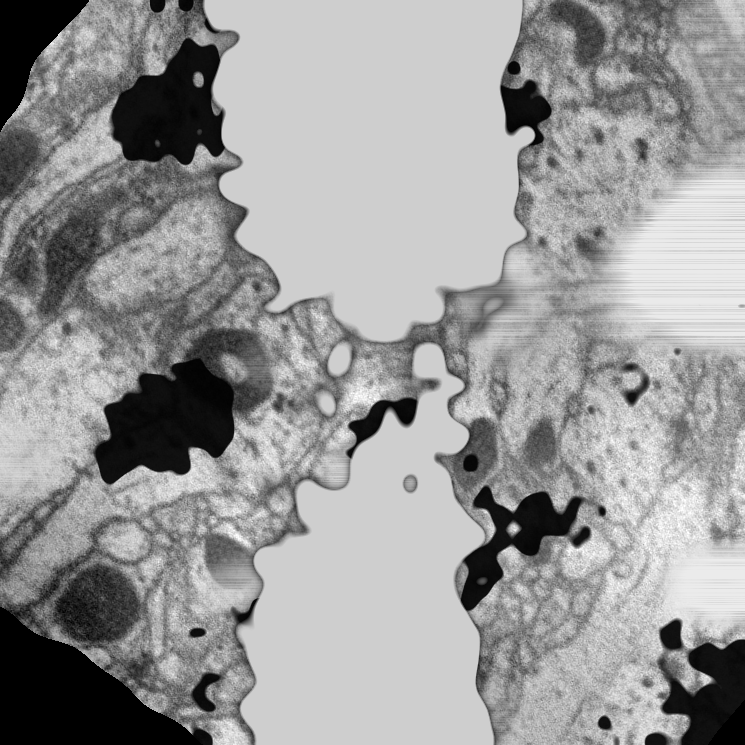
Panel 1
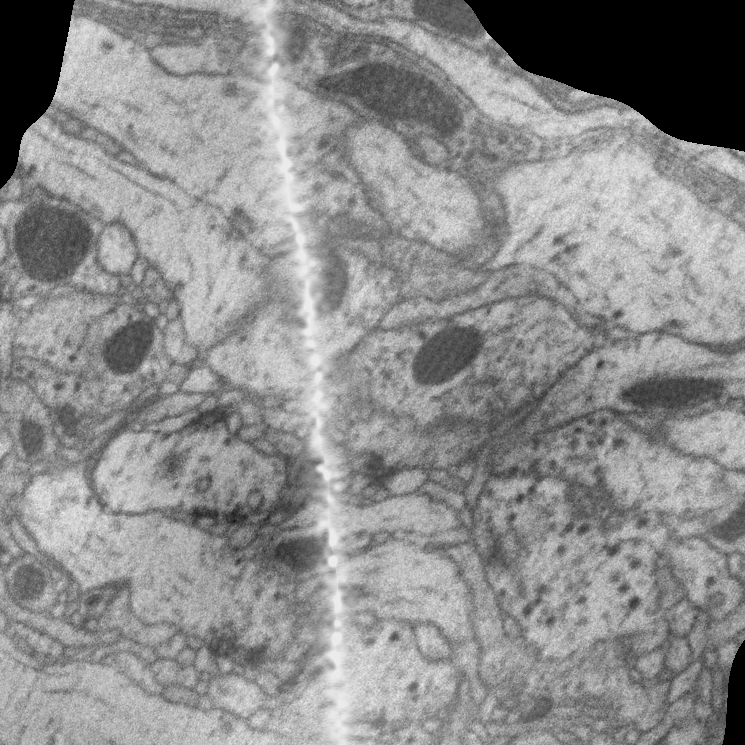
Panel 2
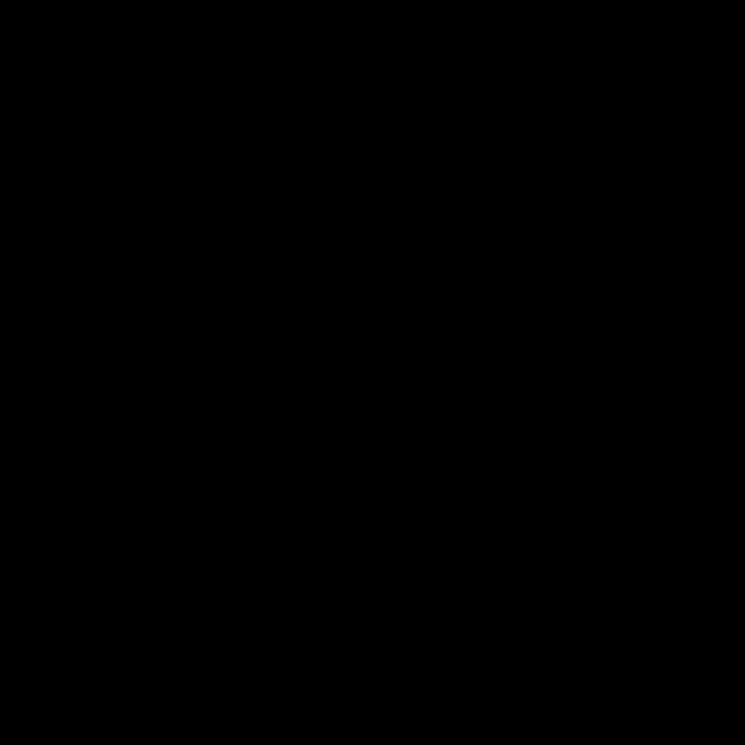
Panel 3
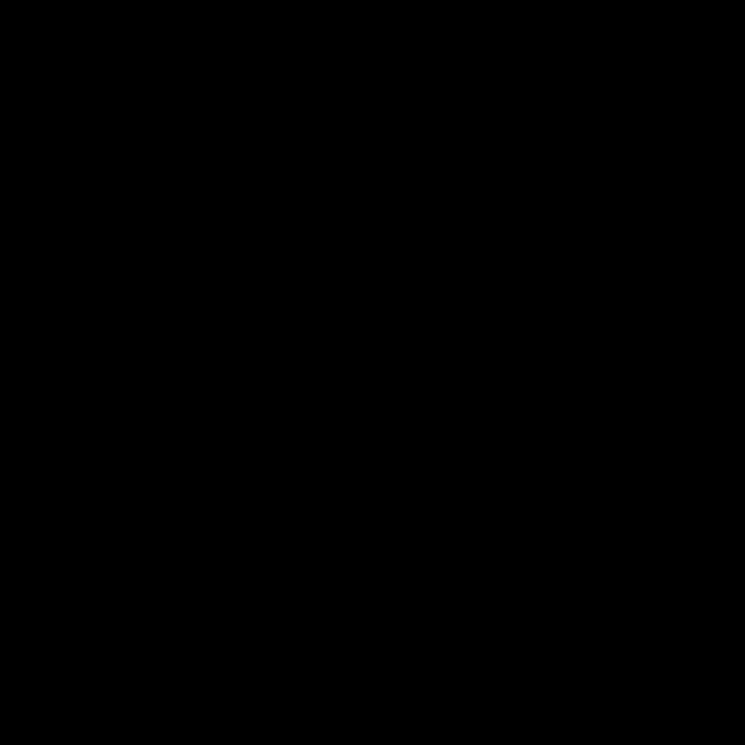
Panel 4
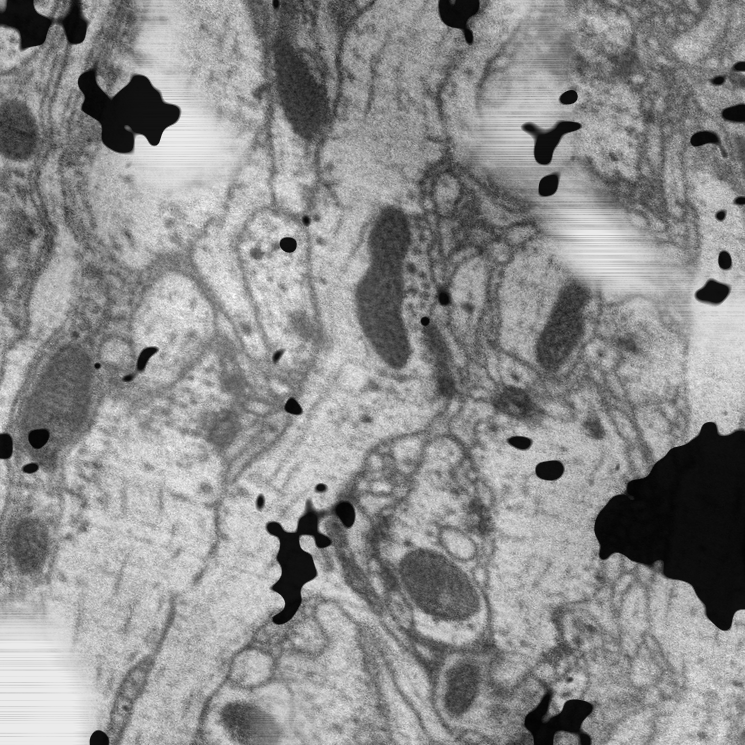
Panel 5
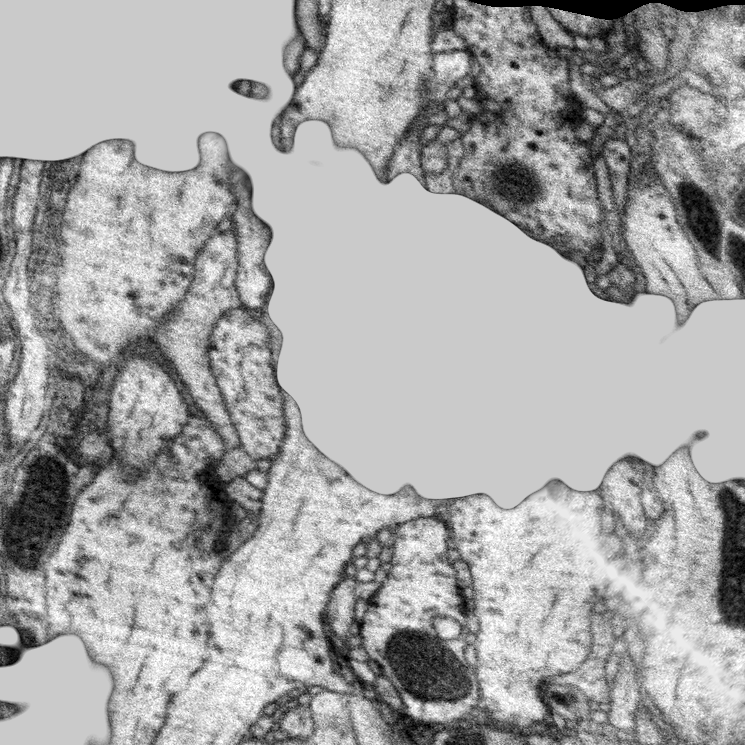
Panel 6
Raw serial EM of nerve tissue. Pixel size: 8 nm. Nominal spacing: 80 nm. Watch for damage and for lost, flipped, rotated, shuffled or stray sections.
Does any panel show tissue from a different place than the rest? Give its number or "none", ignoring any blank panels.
none

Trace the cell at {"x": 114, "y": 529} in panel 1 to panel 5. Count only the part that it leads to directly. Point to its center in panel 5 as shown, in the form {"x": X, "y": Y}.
{"x": 252, "y": 667}

